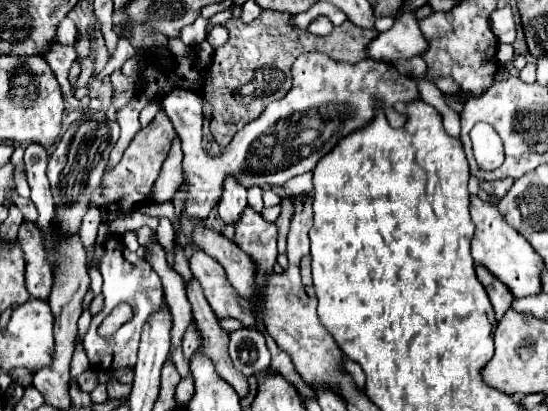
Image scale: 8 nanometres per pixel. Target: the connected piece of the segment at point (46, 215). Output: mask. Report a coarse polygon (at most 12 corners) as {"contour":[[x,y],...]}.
{"contour":[[28,145],[24,153],[30,199],[40,213],[36,223],[48,231],[54,199],[46,177],[48,155]]}

